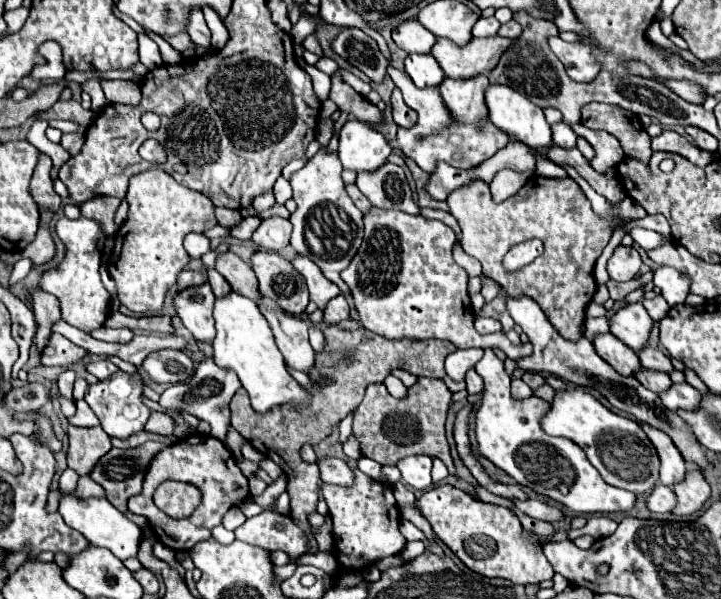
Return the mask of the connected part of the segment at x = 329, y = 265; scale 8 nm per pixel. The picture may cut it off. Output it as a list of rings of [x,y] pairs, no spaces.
[[[325,147],[297,173],[291,175],[289,183],[293,187],[293,199],[297,203],[297,211],[291,213],[291,247],[313,259],[321,273],[333,281],[341,293],[349,295],[349,287],[339,277],[339,273],[351,263],[355,257],[361,241],[363,241],[363,213],[355,207],[355,203],[349,199],[343,179],[341,179],[341,161],[337,159],[337,153],[325,153]]]

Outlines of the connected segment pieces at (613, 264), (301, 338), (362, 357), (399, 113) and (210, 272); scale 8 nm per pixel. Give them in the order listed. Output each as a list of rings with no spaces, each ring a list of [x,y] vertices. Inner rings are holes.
[[[617,247],[607,261],[607,273],[613,281],[629,281],[637,275],[641,267],[641,257],[633,247]]]
[[[261,295],[257,305],[269,323],[275,335],[275,343],[283,353],[287,365],[303,373],[313,369],[313,347],[309,345],[309,337],[307,337],[309,323],[301,323],[301,319],[287,315],[269,297]]]
[[[337,325],[325,327],[325,351],[315,353],[317,371],[321,375],[329,375],[329,383],[319,383],[319,389],[309,389],[311,401],[307,405],[285,405],[273,407],[265,415],[257,415],[249,405],[249,395],[241,387],[231,403],[231,425],[265,457],[273,459],[289,477],[287,493],[291,495],[291,519],[307,533],[311,541],[311,551],[317,551],[315,539],[309,535],[309,521],[307,513],[315,511],[319,499],[319,468],[316,463],[306,463],[302,460],[300,451],[303,443],[319,443],[335,431],[335,425],[351,413],[363,399],[363,393],[369,383],[381,383],[393,369],[403,369],[415,377],[435,377],[441,379],[445,375],[443,361],[445,357],[455,351],[453,343],[425,339],[425,341],[411,341],[411,339],[385,339],[377,333],[367,329],[361,331],[341,331]]]
[[[395,89],[391,95],[391,113],[393,113],[393,121],[397,123],[397,127],[413,127],[417,121],[417,113],[405,105],[399,89]]]
[[[207,269],[207,277],[209,277],[209,283],[211,283],[211,287],[213,287],[215,297],[223,297],[223,295],[227,295],[227,293],[231,291],[229,283],[227,283],[215,269]]]

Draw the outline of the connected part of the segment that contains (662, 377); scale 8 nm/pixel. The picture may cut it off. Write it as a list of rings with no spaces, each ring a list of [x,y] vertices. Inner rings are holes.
[[[641,367],[641,371],[635,375],[635,379],[639,383],[643,383],[643,387],[651,389],[653,393],[661,393],[661,391],[667,391],[671,387],[671,379],[667,373],[661,373],[661,371],[649,371],[645,367]]]

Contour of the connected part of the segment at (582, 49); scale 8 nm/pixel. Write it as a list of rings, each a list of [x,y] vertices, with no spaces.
[[[551,37],[549,45],[559,61],[565,65],[567,75],[573,81],[585,83],[593,81],[601,67],[597,67],[597,59],[593,59],[591,47],[585,43],[565,43],[561,37]]]

